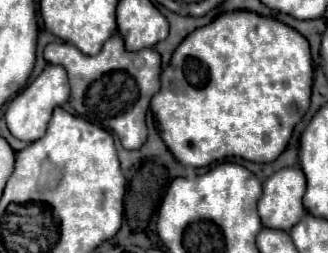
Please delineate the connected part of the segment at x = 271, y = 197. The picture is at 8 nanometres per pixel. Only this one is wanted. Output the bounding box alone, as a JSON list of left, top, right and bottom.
[258,169,306,231]

